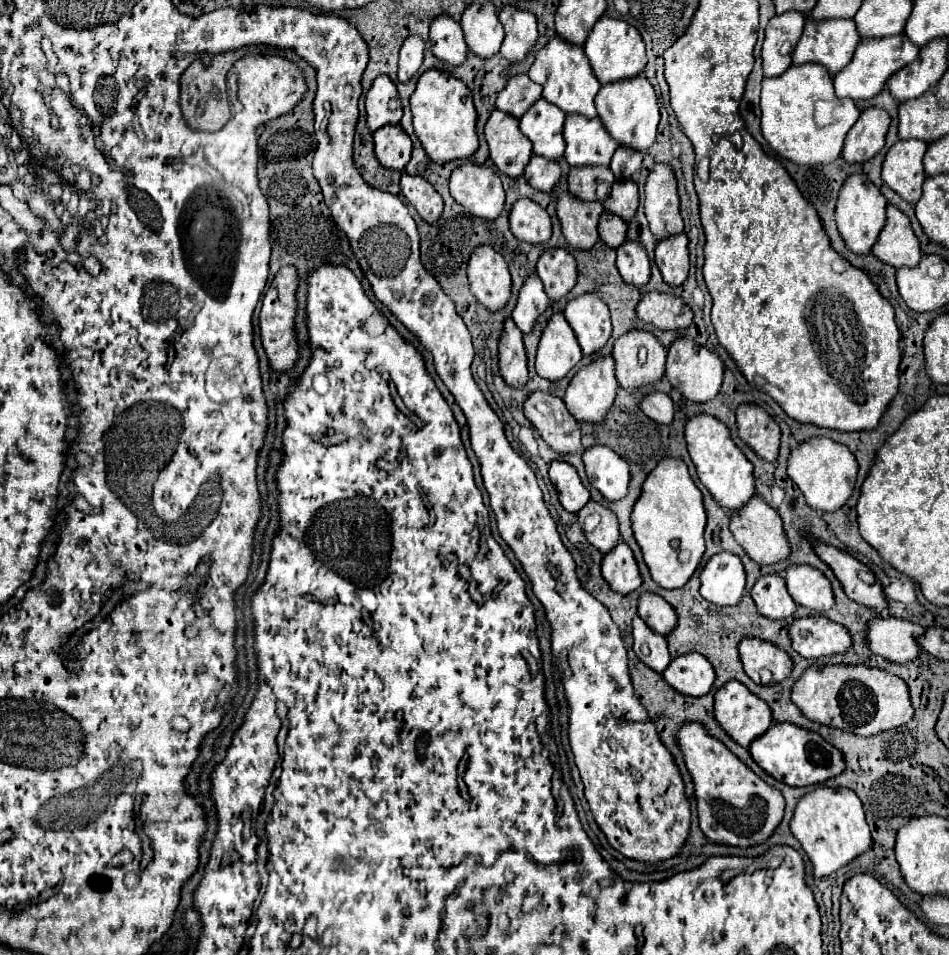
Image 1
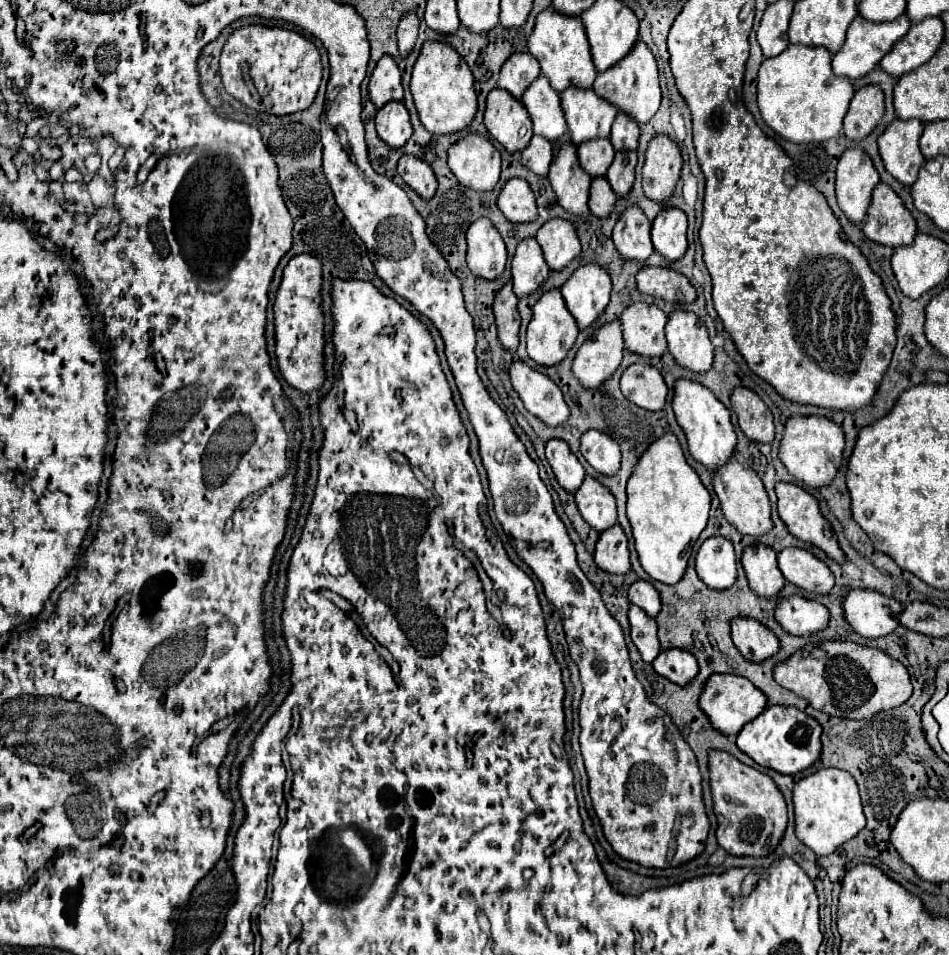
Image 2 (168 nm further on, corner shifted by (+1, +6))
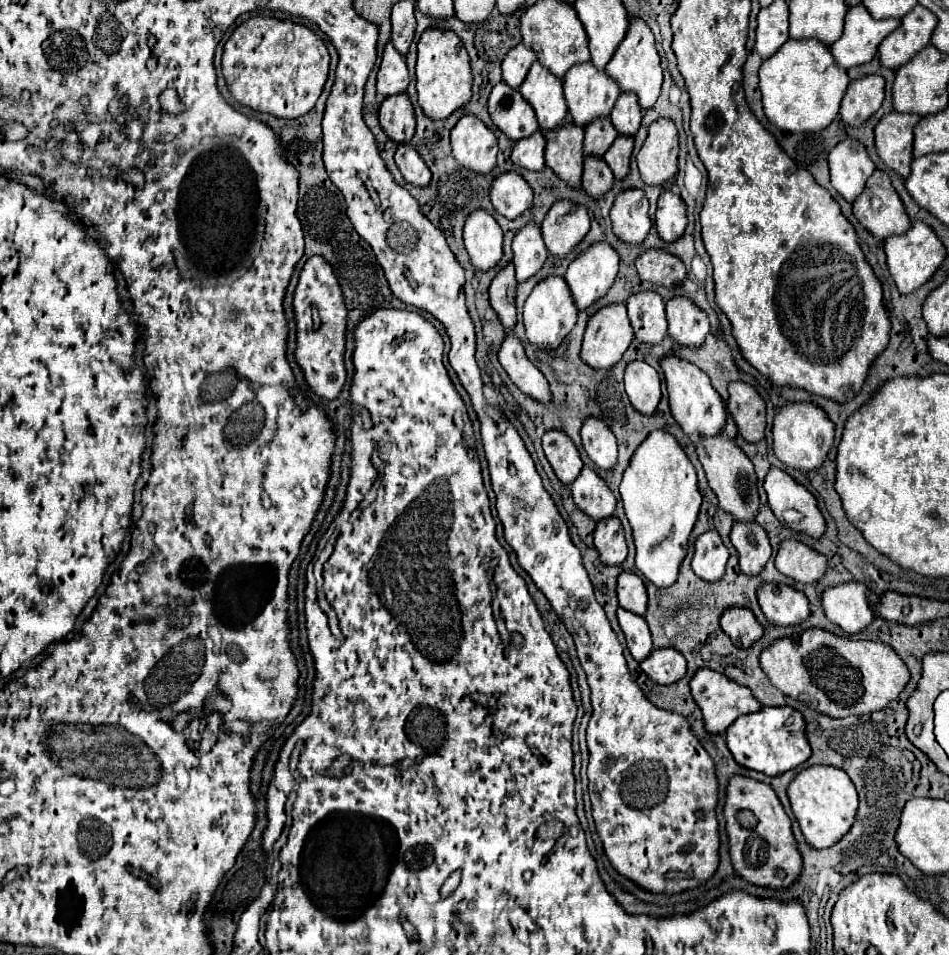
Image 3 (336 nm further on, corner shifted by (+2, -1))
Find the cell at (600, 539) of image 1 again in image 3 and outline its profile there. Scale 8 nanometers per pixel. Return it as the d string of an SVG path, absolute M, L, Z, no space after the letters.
M583 467L577 481L571 485L571 493L577 509L581 509L593 521L613 517L615 497L611 489L605 485L605 481L601 481L601 477L593 469Z

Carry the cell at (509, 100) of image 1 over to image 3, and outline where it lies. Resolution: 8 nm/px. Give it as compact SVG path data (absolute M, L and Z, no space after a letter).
M525 45L513 47L503 59L503 81L509 87L519 89L519 85L525 81L531 65L535 61L537 61L535 53L531 49L525 49Z

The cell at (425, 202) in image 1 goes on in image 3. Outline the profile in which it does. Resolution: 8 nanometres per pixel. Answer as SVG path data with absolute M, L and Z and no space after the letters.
M407 143L399 145L399 149L395 153L395 163L407 183L411 183L415 187L427 187L431 183L429 167L423 163L419 153L411 145L407 145Z

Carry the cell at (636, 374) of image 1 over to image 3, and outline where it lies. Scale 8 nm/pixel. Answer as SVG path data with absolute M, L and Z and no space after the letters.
M641 291L627 299L629 321L635 339L645 345L659 345L667 335L665 303L655 291Z

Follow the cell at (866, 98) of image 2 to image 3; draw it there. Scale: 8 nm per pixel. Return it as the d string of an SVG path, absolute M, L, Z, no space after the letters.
M869 75L849 83L849 89L841 101L839 115L845 125L861 127L883 103L885 81L879 75Z

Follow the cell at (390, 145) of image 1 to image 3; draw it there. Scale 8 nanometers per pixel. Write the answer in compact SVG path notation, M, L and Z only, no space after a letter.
M405 93L387 97L379 107L379 125L395 143L409 143L415 133L415 115Z

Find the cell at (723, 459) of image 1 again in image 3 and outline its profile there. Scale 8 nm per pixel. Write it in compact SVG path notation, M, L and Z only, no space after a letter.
M677 357L663 359L661 367L665 371L671 413L675 417L675 421L679 423L679 427L683 429L683 433L693 439L721 435L721 431L727 423L727 409L719 397L719 393L713 389L709 377L705 377L705 373L701 373L701 369L697 369L689 361L683 361Z

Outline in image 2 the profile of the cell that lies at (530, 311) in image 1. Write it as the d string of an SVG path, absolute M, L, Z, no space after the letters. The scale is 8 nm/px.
M524 238L516 246L516 254L512 260L512 280L514 280L514 294L518 298L534 292L542 286L542 282L548 278L550 268L546 266L546 260L542 260L542 248L538 246L536 238Z

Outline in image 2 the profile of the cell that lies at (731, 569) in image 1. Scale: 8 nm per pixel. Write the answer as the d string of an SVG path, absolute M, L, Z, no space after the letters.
M708 538L696 554L696 572L714 590L726 590L736 582L736 554L726 538Z

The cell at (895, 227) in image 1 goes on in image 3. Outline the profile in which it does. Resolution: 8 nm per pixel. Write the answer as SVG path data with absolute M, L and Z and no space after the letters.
M875 171L869 177L865 193L853 203L853 215L879 241L903 235L911 227L911 219L885 171Z

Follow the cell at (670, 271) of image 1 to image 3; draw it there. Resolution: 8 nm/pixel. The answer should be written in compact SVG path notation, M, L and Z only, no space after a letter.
M671 191L661 193L659 207L655 213L655 227L657 227L659 237L665 243L673 243L685 235L687 215L685 215L685 203L679 195Z

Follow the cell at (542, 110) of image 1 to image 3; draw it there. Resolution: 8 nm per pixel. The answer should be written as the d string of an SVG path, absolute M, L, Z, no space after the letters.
M533 63L533 67L529 69L529 75L519 87L519 93L533 107L541 131L557 129L565 119L567 113L563 85L561 81L557 81L557 77L553 77L553 73L543 69L539 63Z

